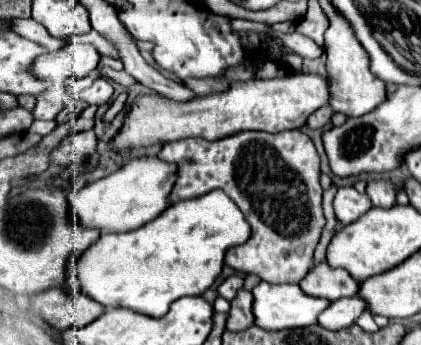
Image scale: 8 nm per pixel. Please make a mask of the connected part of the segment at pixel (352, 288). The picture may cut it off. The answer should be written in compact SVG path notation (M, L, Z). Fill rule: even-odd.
M320 263L312 271L308 271L298 285L306 295L328 301L354 297L358 289L358 283L352 281L352 277L344 273L344 269L328 269L326 263Z

